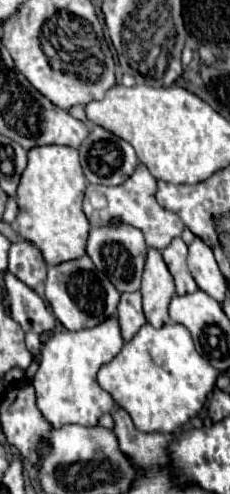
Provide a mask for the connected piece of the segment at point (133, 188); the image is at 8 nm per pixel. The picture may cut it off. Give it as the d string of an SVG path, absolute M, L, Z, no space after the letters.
M139 164L137 170L133 172L133 176L127 178L121 186L93 186L93 184L89 184L87 192L85 192L85 202L83 202L85 216L89 218L91 226L103 226L111 218L119 218L125 224L139 228L145 236L147 246L163 250L173 238L181 236L185 226L175 212L169 212L157 204L155 184L157 184L157 180L153 178L153 174L147 170L145 164Z

